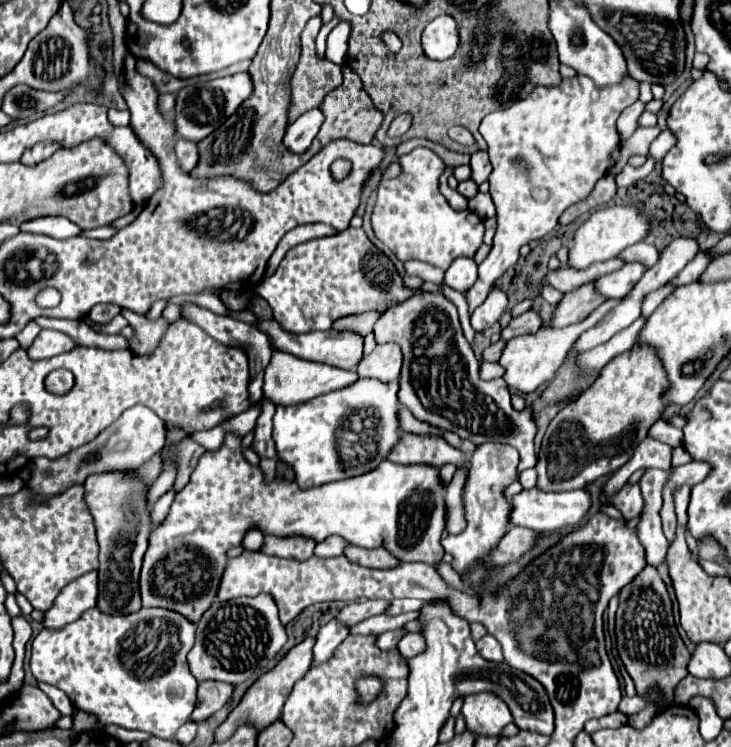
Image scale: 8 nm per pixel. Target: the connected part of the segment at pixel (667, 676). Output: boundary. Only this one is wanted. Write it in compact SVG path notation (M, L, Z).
M645 566L633 582L619 592L617 608L617 652L637 686L637 694L645 694L649 686L659 686L669 704L673 704L673 690L681 678L685 678L691 652L685 648L671 610L669 592L653 566Z

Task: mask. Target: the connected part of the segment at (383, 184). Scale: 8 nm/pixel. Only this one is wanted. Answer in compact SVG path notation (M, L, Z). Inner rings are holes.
M415 148L401 156L401 174L393 180L381 180L371 224L375 236L401 260L421 260L447 270L459 256L475 256L483 244L483 220L471 210L453 210L439 190L439 178L445 162L429 148Z

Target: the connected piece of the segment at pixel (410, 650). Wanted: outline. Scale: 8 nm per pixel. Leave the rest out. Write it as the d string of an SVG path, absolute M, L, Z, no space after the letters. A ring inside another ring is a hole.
M417 632L405 634L397 644L397 650L401 652L403 658L413 658L413 654L419 654L423 648L425 648L425 644L421 642L421 634L417 634Z

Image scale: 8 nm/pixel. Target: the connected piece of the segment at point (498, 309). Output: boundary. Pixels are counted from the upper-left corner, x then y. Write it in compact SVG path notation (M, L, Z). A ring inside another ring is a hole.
M493 288L489 292L487 300L473 312L471 326L475 328L475 332L489 328L493 322L497 322L501 318L505 308L507 308L507 294L501 288Z

